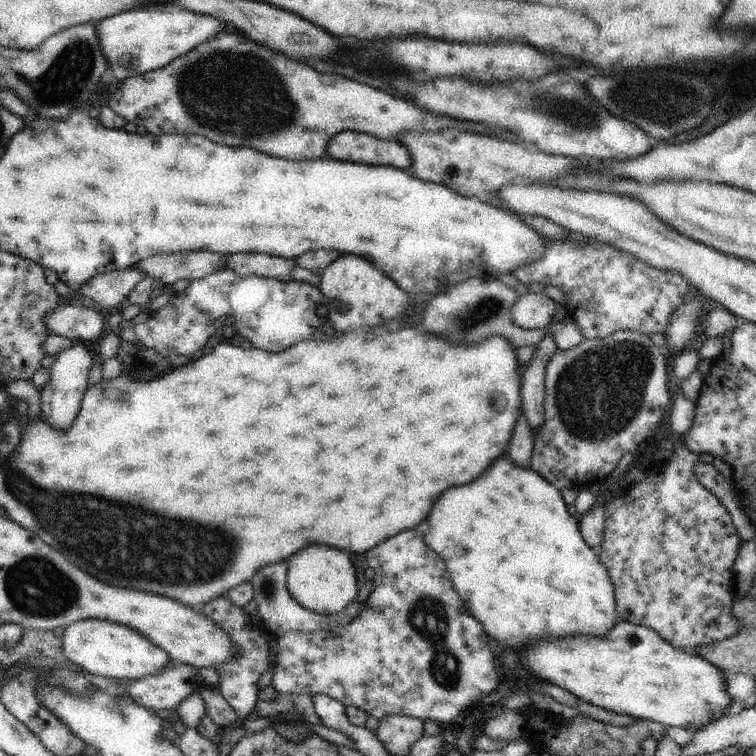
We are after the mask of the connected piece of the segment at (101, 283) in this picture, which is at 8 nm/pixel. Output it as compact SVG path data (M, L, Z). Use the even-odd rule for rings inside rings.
M134 267L108 271L90 278L77 292L92 299L98 312L110 312L120 308L143 277L144 272Z

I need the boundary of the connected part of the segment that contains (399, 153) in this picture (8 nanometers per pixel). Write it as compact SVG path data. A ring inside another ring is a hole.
M356 131L336 134L328 142L328 159L344 160L356 164L386 164L398 170L410 171L412 156L397 140L379 139Z

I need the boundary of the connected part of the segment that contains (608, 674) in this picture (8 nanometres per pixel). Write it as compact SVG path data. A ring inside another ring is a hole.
M619 621L608 634L602 638L578 636L578 638L562 638L556 642L540 642L528 650L522 650L524 666L536 674L536 680L550 682L552 686L560 686L562 690L572 692L573 696L587 704L616 712L628 714L642 721L660 722L665 727L688 726L694 722L698 729L717 719L725 712L735 710L733 699L724 690L722 672L706 662L700 656L686 654L680 648L670 646L660 638L655 630L644 625Z

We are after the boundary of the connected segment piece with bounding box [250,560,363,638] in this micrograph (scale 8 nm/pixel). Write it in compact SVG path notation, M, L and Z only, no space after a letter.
M284 560L280 564L268 564L268 566L260 568L250 580L254 588L253 599L256 601L258 609L256 618L274 636L280 638L290 630L300 630L302 632L334 630L336 627L346 626L360 614L363 605L355 601L335 615L321 615L305 609L288 592L286 572L288 572L288 560Z

